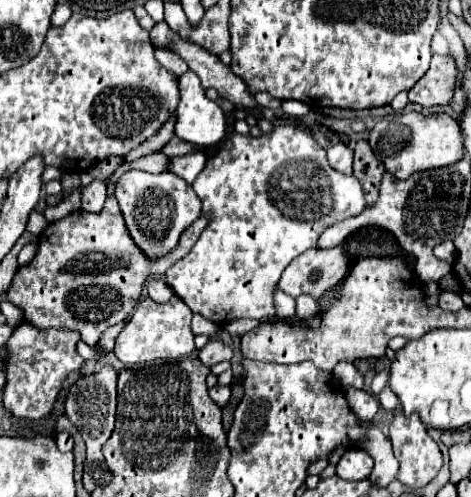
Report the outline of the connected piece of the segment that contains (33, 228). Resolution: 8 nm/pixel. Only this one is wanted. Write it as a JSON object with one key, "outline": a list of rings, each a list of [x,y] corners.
{"outline":[[[32,210],[32,212],[30,212],[30,218],[28,218],[28,226],[26,226],[26,230],[32,232],[32,234],[36,234],[36,236],[40,236],[42,230],[44,230],[46,226],[48,226],[46,218],[44,218],[40,212]]]}

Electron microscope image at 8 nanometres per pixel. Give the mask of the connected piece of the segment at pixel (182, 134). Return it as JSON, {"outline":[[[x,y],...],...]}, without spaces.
{"outline":[[[188,70],[178,78],[178,88],[180,88],[180,104],[176,110],[176,126],[174,126],[174,134],[186,142],[192,142],[196,146],[214,146],[218,142],[224,140],[226,136],[226,120],[224,120],[224,112],[222,108],[208,100],[206,92],[202,90],[200,78]]]}

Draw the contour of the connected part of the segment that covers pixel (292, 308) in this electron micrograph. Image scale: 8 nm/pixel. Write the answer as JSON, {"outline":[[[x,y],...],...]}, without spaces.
{"outline":[[[276,290],[274,302],[276,302],[276,312],[280,318],[294,318],[296,316],[296,300],[286,296],[282,290]]]}

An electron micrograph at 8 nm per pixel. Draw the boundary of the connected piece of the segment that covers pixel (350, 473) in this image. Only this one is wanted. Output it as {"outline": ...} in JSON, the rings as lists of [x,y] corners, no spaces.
{"outline":[[[356,448],[356,450],[346,450],[344,456],[338,462],[336,474],[344,480],[364,480],[370,476],[374,466],[374,460],[370,458],[368,452]]]}

